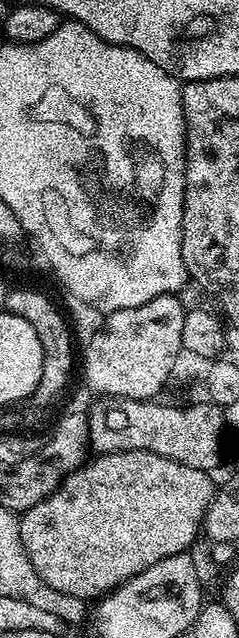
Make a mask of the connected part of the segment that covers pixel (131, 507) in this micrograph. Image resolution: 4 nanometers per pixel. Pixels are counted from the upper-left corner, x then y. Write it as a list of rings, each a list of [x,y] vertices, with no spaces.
[[[106,452],[93,459],[82,464],[74,472],[70,472],[50,496],[43,502],[31,506],[31,510],[20,513],[19,516],[21,541],[29,555],[31,566],[35,566],[39,578],[43,578],[43,582],[47,582],[47,586],[55,586],[55,590],[77,596],[86,602],[92,601],[92,596],[95,596],[94,598],[105,596],[106,593],[113,591],[113,589],[126,583],[129,579],[133,579],[136,575],[147,570],[148,567],[155,566],[161,559],[188,553],[192,549],[192,544],[196,542],[197,535],[199,537],[202,535],[205,512],[213,500],[215,491],[215,484],[213,485],[212,475],[209,472],[199,470],[195,466],[187,466],[183,462],[175,462],[171,458],[160,456],[154,452]]]

